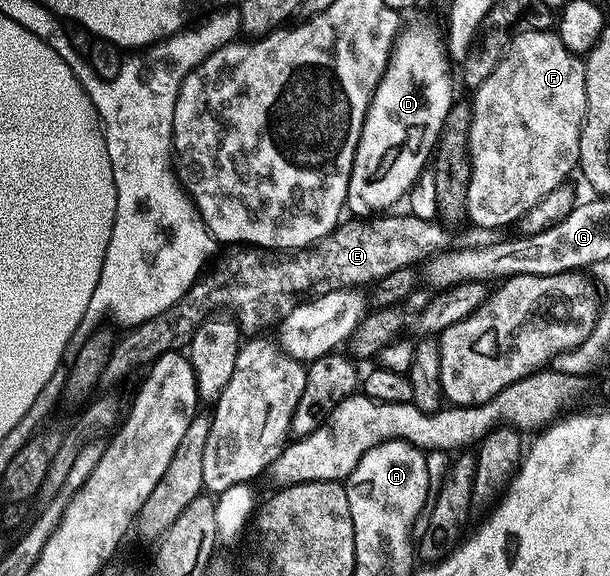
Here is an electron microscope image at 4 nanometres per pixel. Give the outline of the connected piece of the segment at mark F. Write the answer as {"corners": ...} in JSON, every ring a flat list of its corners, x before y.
{"corners":[[521,30,512,38,508,51,486,82,470,96,470,158,472,173,466,194,467,219,480,228,504,228,523,221,524,216,559,184,565,183,580,163,580,131,586,118,586,74,583,59,566,50,555,31]]}

